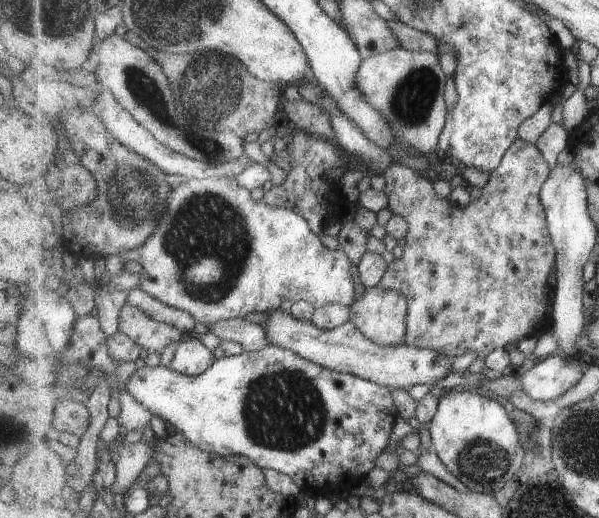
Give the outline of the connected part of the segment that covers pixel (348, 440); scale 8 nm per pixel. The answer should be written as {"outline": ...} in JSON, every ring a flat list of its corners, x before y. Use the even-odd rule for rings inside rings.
{"outline":[[271,344,261,351,244,350,238,356,224,356,216,360,216,362,199,375,185,375,168,367,158,365,156,367,145,365,143,368,137,369,127,381,125,381,120,389,124,389,130,393,140,404,143,404,153,415,160,417,166,423,170,423,175,427,176,431,183,432,188,440,209,453,216,453,220,456,242,455,251,458,261,469,275,470,286,473,293,478,293,481,306,494,318,496,326,496,338,491,339,485,343,484,343,478,357,478,357,480,365,480,369,472,375,467,375,460,379,458,387,449,387,440,393,432,395,420,397,420,397,406,393,402,393,396,389,392,389,387,385,387,375,382,366,380,363,377,353,375,352,373,341,373,320,365,314,364,312,361,301,357,293,350,279,347]]}

